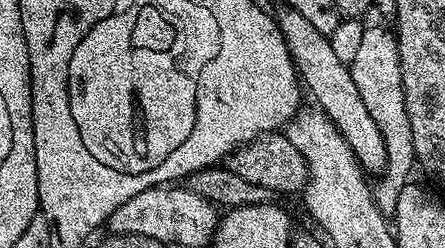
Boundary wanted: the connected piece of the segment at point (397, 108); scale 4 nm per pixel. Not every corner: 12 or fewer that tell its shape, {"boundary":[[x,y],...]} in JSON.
{"boundary":[[365,26],[350,64],[386,141],[378,209],[394,212],[417,166],[396,36]]}

